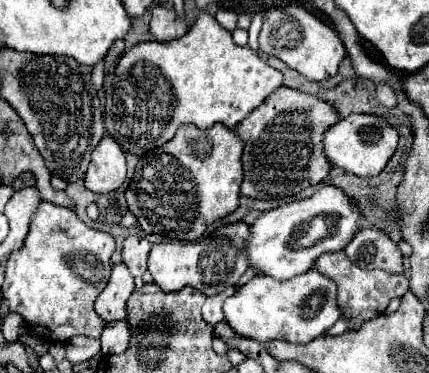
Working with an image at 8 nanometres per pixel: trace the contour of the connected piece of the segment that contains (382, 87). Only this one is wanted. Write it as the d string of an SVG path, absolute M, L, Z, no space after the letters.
M378 82L376 84L376 96L378 100L386 106L386 108L394 108L396 106L396 94L394 94L394 88L386 82Z

